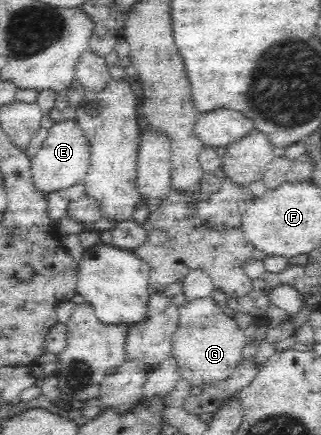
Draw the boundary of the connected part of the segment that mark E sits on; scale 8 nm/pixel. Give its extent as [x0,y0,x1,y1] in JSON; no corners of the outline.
[30,119,89,193]

